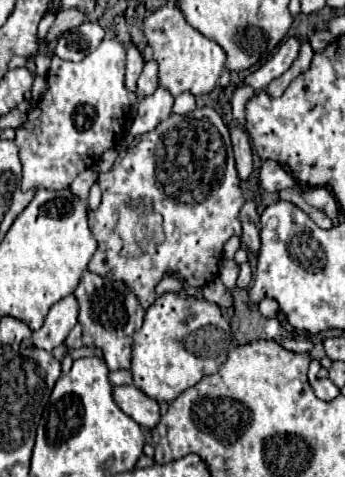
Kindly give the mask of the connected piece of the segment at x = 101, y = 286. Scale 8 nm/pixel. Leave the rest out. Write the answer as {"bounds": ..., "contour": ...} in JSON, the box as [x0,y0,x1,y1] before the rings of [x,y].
{"bounds":[74,269,145,371],"contour":[[[90,269],[84,271],[80,285],[74,291],[74,297],[78,299],[78,307],[80,307],[78,323],[82,327],[84,347],[98,347],[106,357],[110,371],[130,369],[132,335],[142,326],[145,315],[138,297],[124,283],[100,277]]]}

